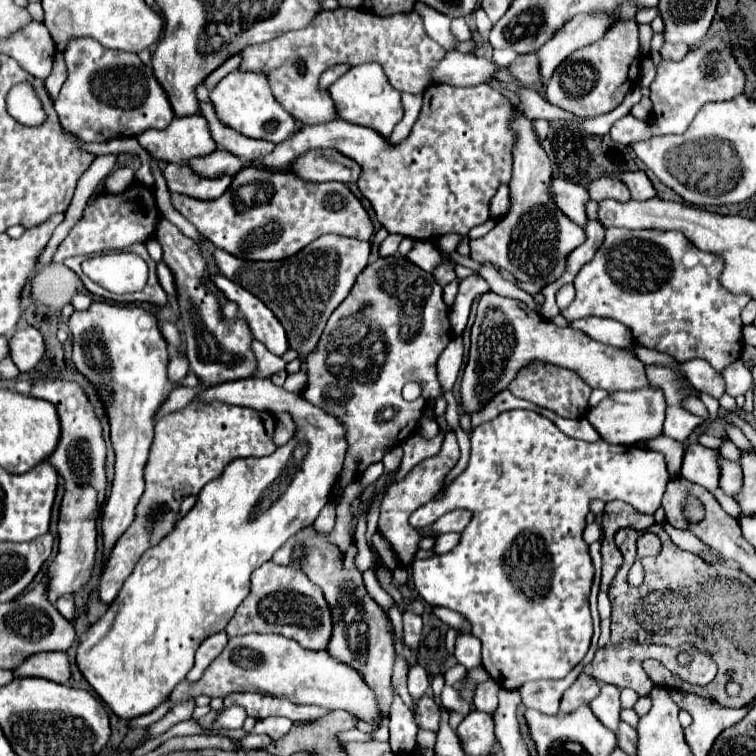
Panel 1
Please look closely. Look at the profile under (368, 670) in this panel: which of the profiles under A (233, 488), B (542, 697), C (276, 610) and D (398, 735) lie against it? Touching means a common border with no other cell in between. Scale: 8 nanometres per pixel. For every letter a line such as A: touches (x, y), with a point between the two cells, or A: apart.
A: touches (283, 544)
B: apart
C: touches (325, 600)
D: touches (391, 703)

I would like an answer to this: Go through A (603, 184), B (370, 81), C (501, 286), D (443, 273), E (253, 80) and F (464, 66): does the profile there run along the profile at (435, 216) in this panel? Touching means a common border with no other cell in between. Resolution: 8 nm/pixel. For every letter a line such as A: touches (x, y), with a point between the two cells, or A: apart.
A: apart
B: touches (363, 126)
C: apart
D: apart
E: touches (289, 137)
F: touches (459, 86)

